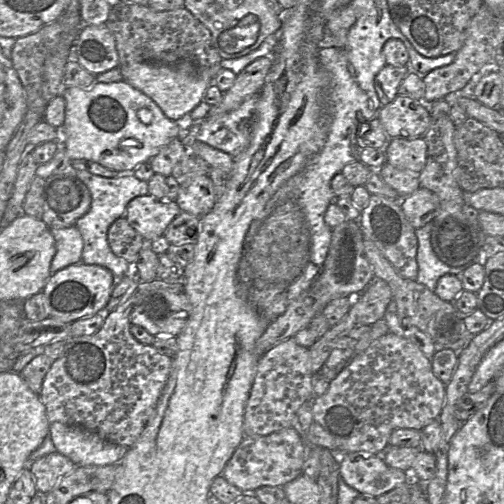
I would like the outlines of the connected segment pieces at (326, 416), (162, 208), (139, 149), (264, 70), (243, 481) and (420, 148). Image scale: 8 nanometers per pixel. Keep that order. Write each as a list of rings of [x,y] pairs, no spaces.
[[[388,332],[387,334],[373,341],[364,352],[354,356],[341,370],[341,372],[329,382],[329,388],[324,394],[318,396],[317,398],[312,397],[310,400],[312,401],[312,415],[314,421],[319,423],[334,438],[338,451],[341,453],[365,451],[371,454],[383,454],[389,447],[389,438],[394,430],[407,428],[420,431],[432,421],[439,419],[443,409],[445,396],[446,384],[442,383],[441,380],[435,376],[432,369],[431,360],[427,358],[413,342]]]
[[[147,194],[128,203],[125,218],[145,240],[151,240],[162,236],[180,212],[175,200],[161,200]]]
[[[125,80],[112,83],[95,82],[91,88],[65,87],[65,121],[63,143],[71,160],[87,159],[115,170],[133,171],[140,163],[150,161],[160,149],[172,139],[179,138],[187,149],[203,158],[210,167],[216,167],[230,175],[234,157],[211,147],[192,136],[192,125],[200,121],[192,120],[189,114],[179,120],[168,118],[161,108],[146,94],[134,88]]]
[[[263,56],[246,66],[236,77],[233,86],[224,92],[219,103],[212,105],[208,115],[222,115],[240,106],[252,95],[259,94],[273,60]]]
[[[292,427],[265,436],[244,436],[224,467],[222,476],[243,493],[253,493],[262,486],[281,486],[302,473],[306,442]]]
[[[424,136],[391,138],[384,149],[386,162],[400,170],[420,174],[426,165],[427,143]]]

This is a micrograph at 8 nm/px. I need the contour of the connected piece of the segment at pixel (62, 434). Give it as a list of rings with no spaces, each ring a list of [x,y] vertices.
[[[54,422],[50,424],[49,433],[57,451],[76,466],[117,464],[128,451],[128,447],[109,442],[80,426]]]

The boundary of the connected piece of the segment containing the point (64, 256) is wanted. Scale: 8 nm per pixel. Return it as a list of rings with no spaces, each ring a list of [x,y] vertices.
[[[77,227],[50,228],[55,239],[56,252],[50,265],[51,275],[57,271],[81,262],[83,238]]]

